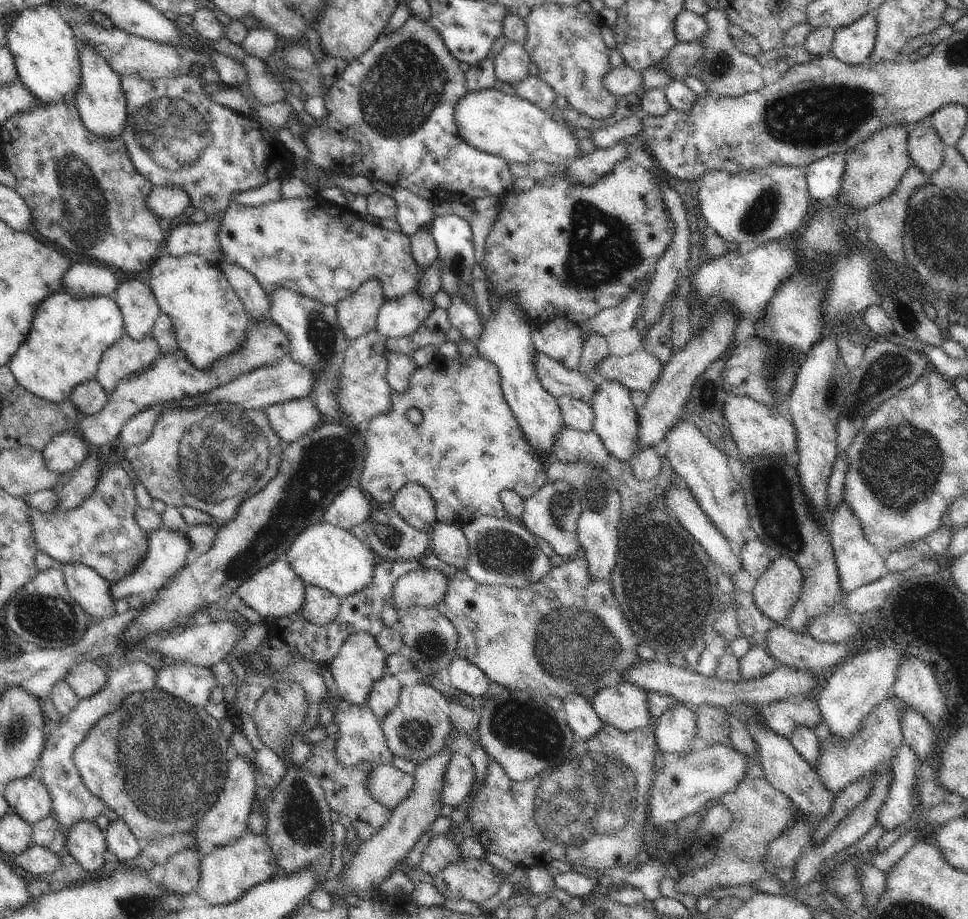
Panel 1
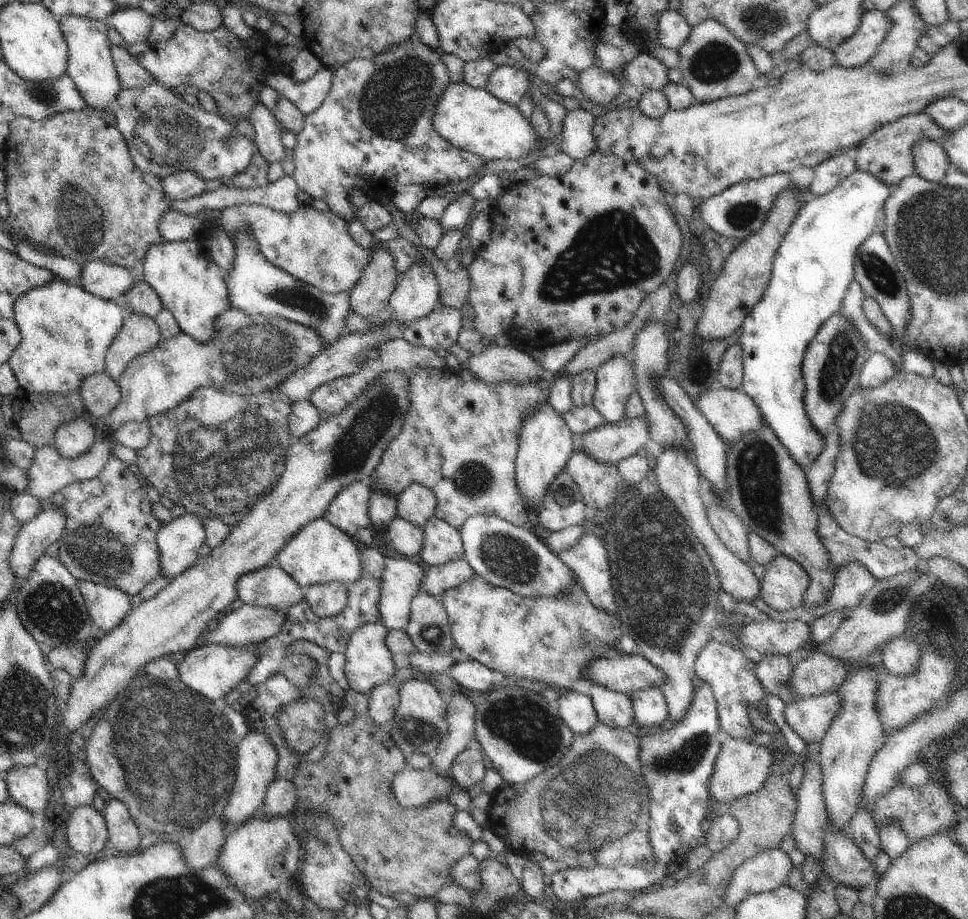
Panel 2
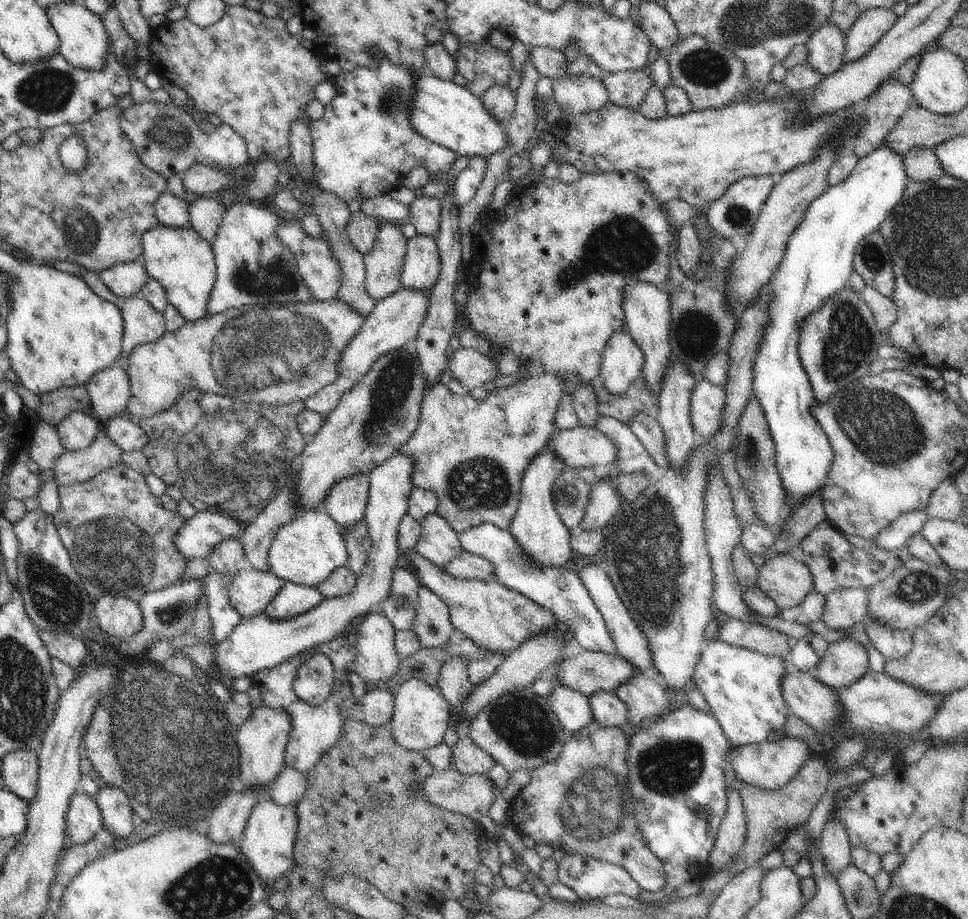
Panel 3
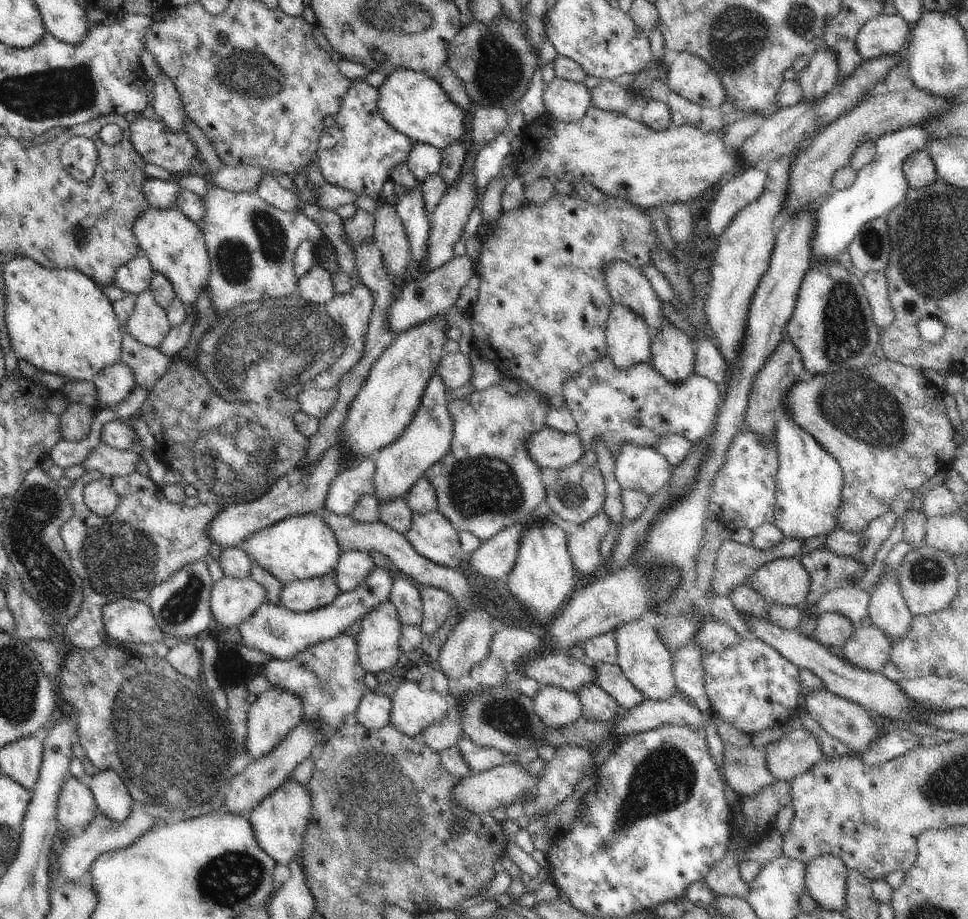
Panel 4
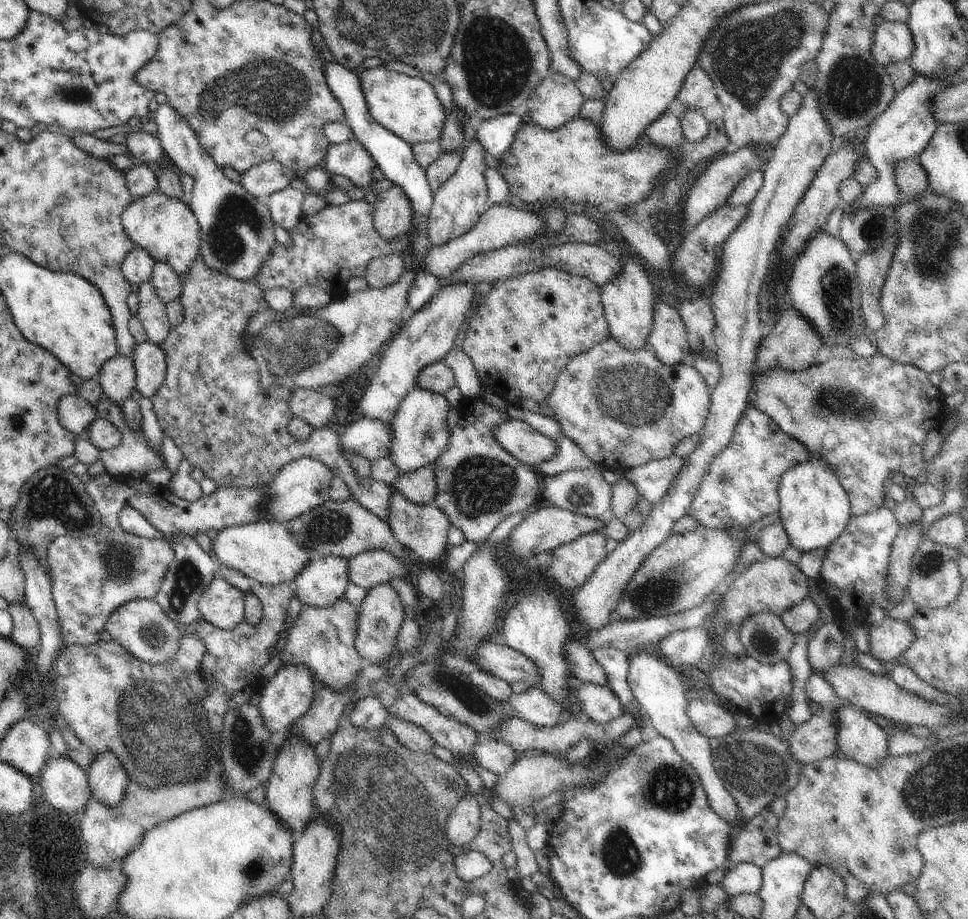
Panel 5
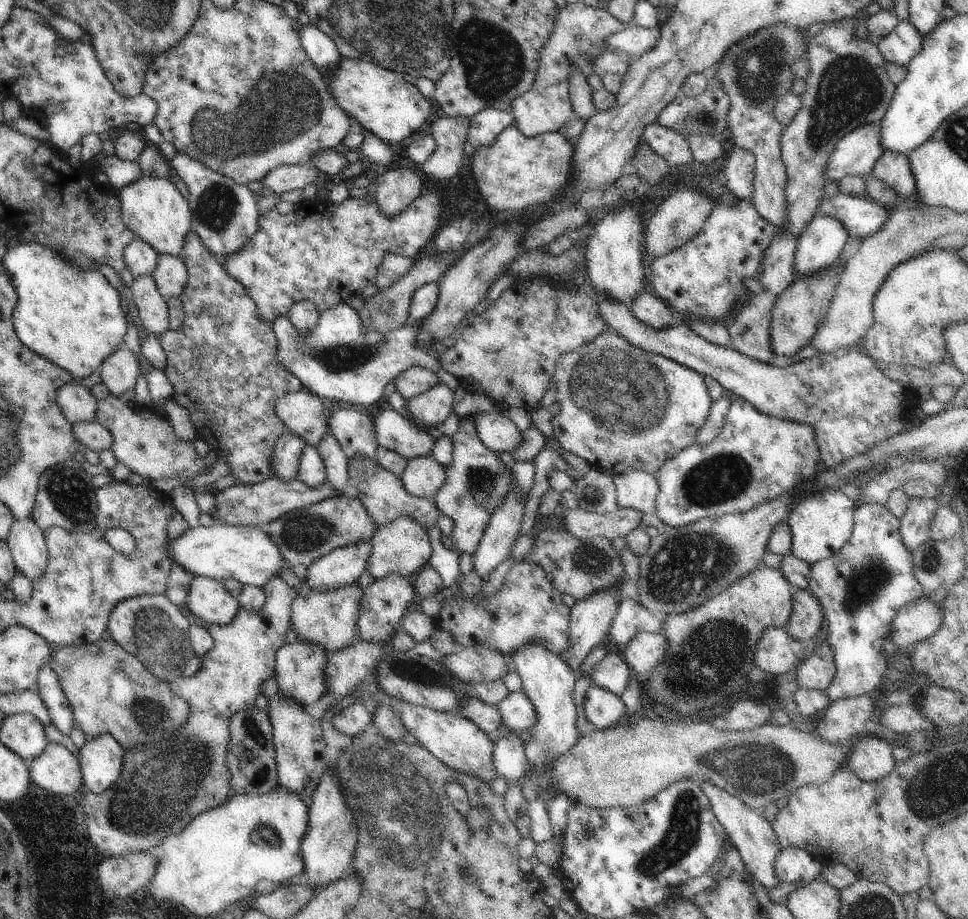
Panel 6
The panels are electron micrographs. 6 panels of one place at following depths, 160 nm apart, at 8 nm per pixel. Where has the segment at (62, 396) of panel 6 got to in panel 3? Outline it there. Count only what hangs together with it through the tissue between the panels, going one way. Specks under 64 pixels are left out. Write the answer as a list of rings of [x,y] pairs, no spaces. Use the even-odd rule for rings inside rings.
[[[90,411],[71,412],[57,426],[66,451],[88,448],[98,434],[98,420]]]

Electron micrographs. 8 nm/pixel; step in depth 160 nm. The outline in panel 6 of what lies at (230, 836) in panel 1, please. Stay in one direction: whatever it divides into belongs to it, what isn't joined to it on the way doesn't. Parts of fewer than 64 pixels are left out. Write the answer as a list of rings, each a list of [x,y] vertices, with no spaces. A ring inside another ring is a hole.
[[[297,640],[292,644],[285,642],[276,655],[274,678],[279,687],[278,696],[286,700],[296,700],[302,708],[318,702],[320,697],[326,693],[327,663],[326,648],[319,647],[318,644],[306,644],[302,640]]]

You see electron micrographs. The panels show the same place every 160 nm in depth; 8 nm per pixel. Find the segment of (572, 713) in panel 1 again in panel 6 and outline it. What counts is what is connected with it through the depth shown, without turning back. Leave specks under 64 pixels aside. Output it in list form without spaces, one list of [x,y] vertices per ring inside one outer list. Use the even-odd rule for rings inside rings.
[[[522,689],[510,693],[508,698],[500,702],[497,708],[502,716],[502,722],[504,722],[503,729],[507,732],[532,730],[538,722],[534,704],[530,702],[526,692]]]

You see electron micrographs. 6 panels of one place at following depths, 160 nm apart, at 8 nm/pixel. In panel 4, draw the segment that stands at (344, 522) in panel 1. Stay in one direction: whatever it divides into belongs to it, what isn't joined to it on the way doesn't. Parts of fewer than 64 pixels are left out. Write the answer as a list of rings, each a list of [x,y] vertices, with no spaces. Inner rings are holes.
[[[376,453],[370,455],[332,481],[325,500],[325,510],[337,515],[350,515],[361,496],[375,494],[376,457]]]

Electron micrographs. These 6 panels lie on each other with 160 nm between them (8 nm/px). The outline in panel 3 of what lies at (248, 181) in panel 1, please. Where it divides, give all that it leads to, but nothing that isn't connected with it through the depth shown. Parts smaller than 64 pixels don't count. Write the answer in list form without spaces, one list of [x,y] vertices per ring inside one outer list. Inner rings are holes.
[[[152,100],[135,104],[128,101],[123,106],[122,130],[130,137],[140,160],[166,179],[172,174],[183,176],[196,163],[230,171],[249,162],[245,140],[226,123],[212,121],[210,130],[202,130],[195,124],[189,108],[181,110],[174,103],[164,104]]]

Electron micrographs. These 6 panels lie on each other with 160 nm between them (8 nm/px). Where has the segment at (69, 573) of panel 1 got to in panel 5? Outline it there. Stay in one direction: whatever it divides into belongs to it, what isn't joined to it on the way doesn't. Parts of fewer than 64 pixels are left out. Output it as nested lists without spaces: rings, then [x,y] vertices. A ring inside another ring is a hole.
[[[134,599],[119,606],[105,624],[105,637],[118,641],[128,652],[144,662],[174,663],[180,641],[186,634],[182,624],[172,620],[155,599]]]

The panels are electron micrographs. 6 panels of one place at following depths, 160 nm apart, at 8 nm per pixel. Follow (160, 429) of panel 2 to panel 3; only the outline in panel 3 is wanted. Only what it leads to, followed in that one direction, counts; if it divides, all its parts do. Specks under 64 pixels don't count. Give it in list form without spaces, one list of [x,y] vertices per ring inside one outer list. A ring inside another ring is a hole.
[[[189,388],[182,392],[169,409],[139,420],[140,428],[148,437],[142,452],[148,459],[151,472],[161,478],[166,486],[178,486],[183,497],[193,504],[198,512],[224,512],[248,526],[284,488],[292,464],[297,462],[296,458],[306,448],[303,434],[295,421],[304,408],[303,400],[290,404],[246,404],[230,397]]]

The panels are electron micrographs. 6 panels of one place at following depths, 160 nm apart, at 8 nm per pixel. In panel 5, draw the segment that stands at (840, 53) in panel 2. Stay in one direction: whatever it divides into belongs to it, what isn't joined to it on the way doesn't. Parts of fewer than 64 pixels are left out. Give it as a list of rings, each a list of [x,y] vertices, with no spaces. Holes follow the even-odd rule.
[[[886,21],[876,27],[871,51],[878,64],[887,67],[892,63],[908,61],[914,49],[913,34],[907,23]]]

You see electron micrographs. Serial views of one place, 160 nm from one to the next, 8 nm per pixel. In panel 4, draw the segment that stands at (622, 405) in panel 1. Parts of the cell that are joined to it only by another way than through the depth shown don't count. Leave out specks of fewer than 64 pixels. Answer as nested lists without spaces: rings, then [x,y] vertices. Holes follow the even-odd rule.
[[[613,301],[605,335],[607,354],[615,367],[629,370],[636,363],[651,360],[653,330],[633,308]]]

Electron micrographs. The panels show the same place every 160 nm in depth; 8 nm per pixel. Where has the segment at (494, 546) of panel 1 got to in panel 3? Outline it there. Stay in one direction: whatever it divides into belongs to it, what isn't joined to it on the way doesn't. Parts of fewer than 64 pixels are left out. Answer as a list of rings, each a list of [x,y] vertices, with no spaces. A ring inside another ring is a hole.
[[[492,523],[469,528],[460,535],[459,541],[464,551],[494,563],[495,576],[504,582],[504,586],[551,610],[556,621],[562,626],[560,629],[570,629],[575,636],[574,640],[577,640],[586,651],[600,651],[610,656],[617,655],[615,642],[608,632],[602,613],[578,574],[558,567],[547,569],[538,567],[529,560],[509,529],[498,528],[498,525]]]

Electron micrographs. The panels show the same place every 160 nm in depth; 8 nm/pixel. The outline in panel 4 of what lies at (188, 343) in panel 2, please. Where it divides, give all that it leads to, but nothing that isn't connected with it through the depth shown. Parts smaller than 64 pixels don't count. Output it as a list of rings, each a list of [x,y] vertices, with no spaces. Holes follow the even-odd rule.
[[[362,282],[347,293],[334,295],[324,303],[307,303],[298,293],[281,299],[246,302],[230,310],[199,344],[199,354],[191,361],[209,380],[211,387],[228,402],[254,400],[254,396],[266,396],[266,400],[297,400],[306,389],[336,388],[340,379],[358,364],[364,354],[369,324],[375,300]],[[125,324],[122,325],[123,339],[121,340],[121,361],[125,362],[134,371],[135,381],[141,387],[146,387],[149,392],[153,389],[155,382],[168,372],[168,367],[179,354],[174,357],[167,357],[160,352],[159,348],[149,347],[138,342],[126,329]]]

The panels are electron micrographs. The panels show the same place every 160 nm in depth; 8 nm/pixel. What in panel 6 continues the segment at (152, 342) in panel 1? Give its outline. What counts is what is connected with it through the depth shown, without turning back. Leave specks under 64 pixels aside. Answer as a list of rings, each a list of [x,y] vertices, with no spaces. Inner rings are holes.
[[[142,275],[133,280],[130,287],[133,294],[131,303],[138,308],[138,316],[146,331],[162,336],[169,328],[167,300],[158,292],[152,275]]]

